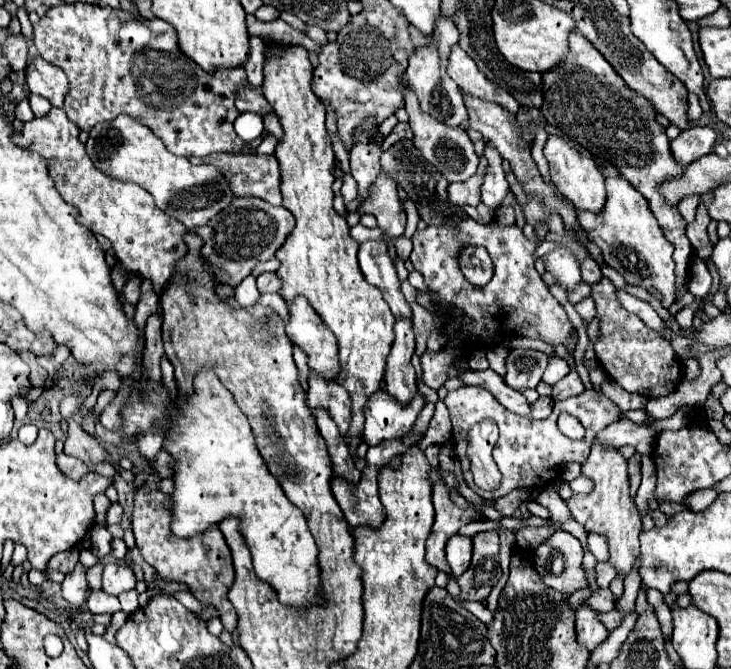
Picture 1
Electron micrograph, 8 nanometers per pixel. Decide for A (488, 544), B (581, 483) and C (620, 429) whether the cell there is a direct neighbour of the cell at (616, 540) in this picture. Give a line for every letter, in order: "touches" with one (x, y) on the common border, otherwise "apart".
A: apart
B: touches (591, 490)
C: touches (606, 444)

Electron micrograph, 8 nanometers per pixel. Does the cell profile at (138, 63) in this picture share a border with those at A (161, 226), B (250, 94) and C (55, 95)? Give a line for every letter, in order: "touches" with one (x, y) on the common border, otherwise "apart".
A: touches (70, 120)
B: touches (235, 97)
C: touches (64, 74)

